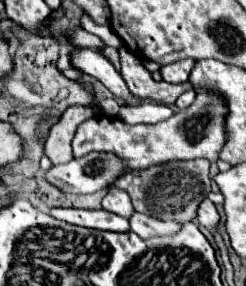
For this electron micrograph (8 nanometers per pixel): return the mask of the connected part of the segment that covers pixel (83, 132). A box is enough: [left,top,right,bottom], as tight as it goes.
[71,88,229,174]

